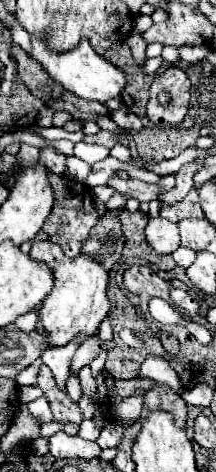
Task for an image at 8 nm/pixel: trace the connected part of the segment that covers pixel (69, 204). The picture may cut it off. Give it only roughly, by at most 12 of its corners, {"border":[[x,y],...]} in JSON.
{"border":[[56,175],[42,231],[74,259],[98,221],[90,189]]}

